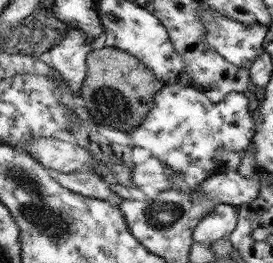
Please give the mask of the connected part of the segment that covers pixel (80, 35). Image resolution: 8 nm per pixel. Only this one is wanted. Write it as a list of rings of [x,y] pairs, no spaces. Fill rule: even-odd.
[[[73,26],[66,27],[66,32],[63,37],[47,52],[44,54],[44,58],[47,58],[51,63],[51,67],[55,69],[57,73],[61,73],[62,76],[69,82],[71,86],[73,96],[80,95],[80,85],[85,78],[85,59],[88,51],[91,50],[95,45],[87,37],[87,34],[80,29],[74,28]]]

